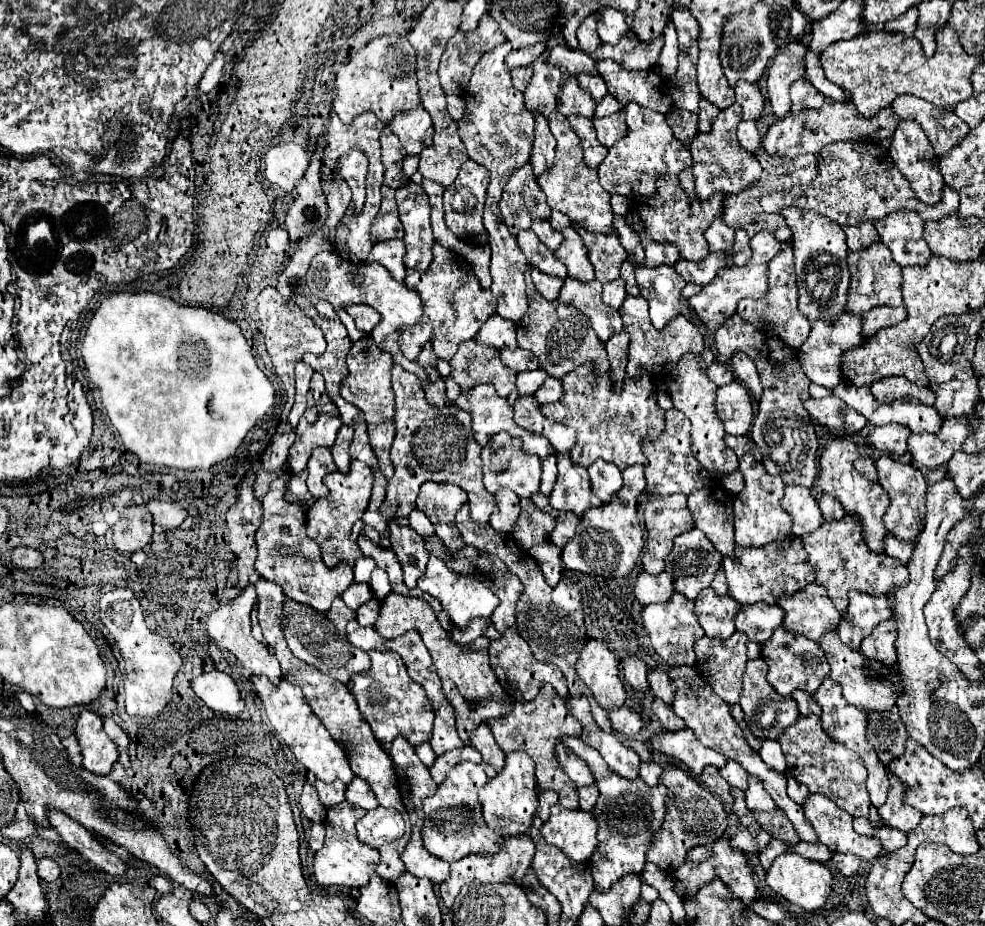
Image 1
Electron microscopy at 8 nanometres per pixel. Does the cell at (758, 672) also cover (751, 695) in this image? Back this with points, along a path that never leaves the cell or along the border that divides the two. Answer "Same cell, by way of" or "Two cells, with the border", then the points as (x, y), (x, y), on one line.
Same cell, by way of (758, 690)

